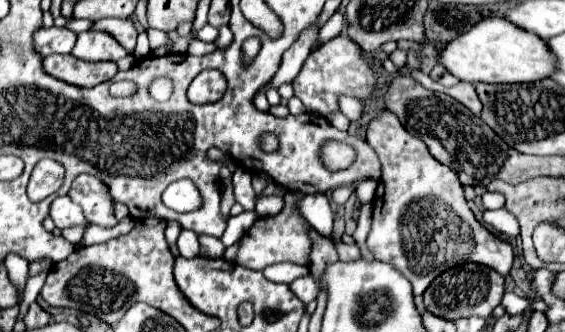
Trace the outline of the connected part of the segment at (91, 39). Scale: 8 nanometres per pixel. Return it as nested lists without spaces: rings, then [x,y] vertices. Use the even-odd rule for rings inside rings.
[[[87,30],[77,36],[77,44],[73,48],[73,56],[81,60],[113,60],[127,56],[125,48],[103,30]]]

